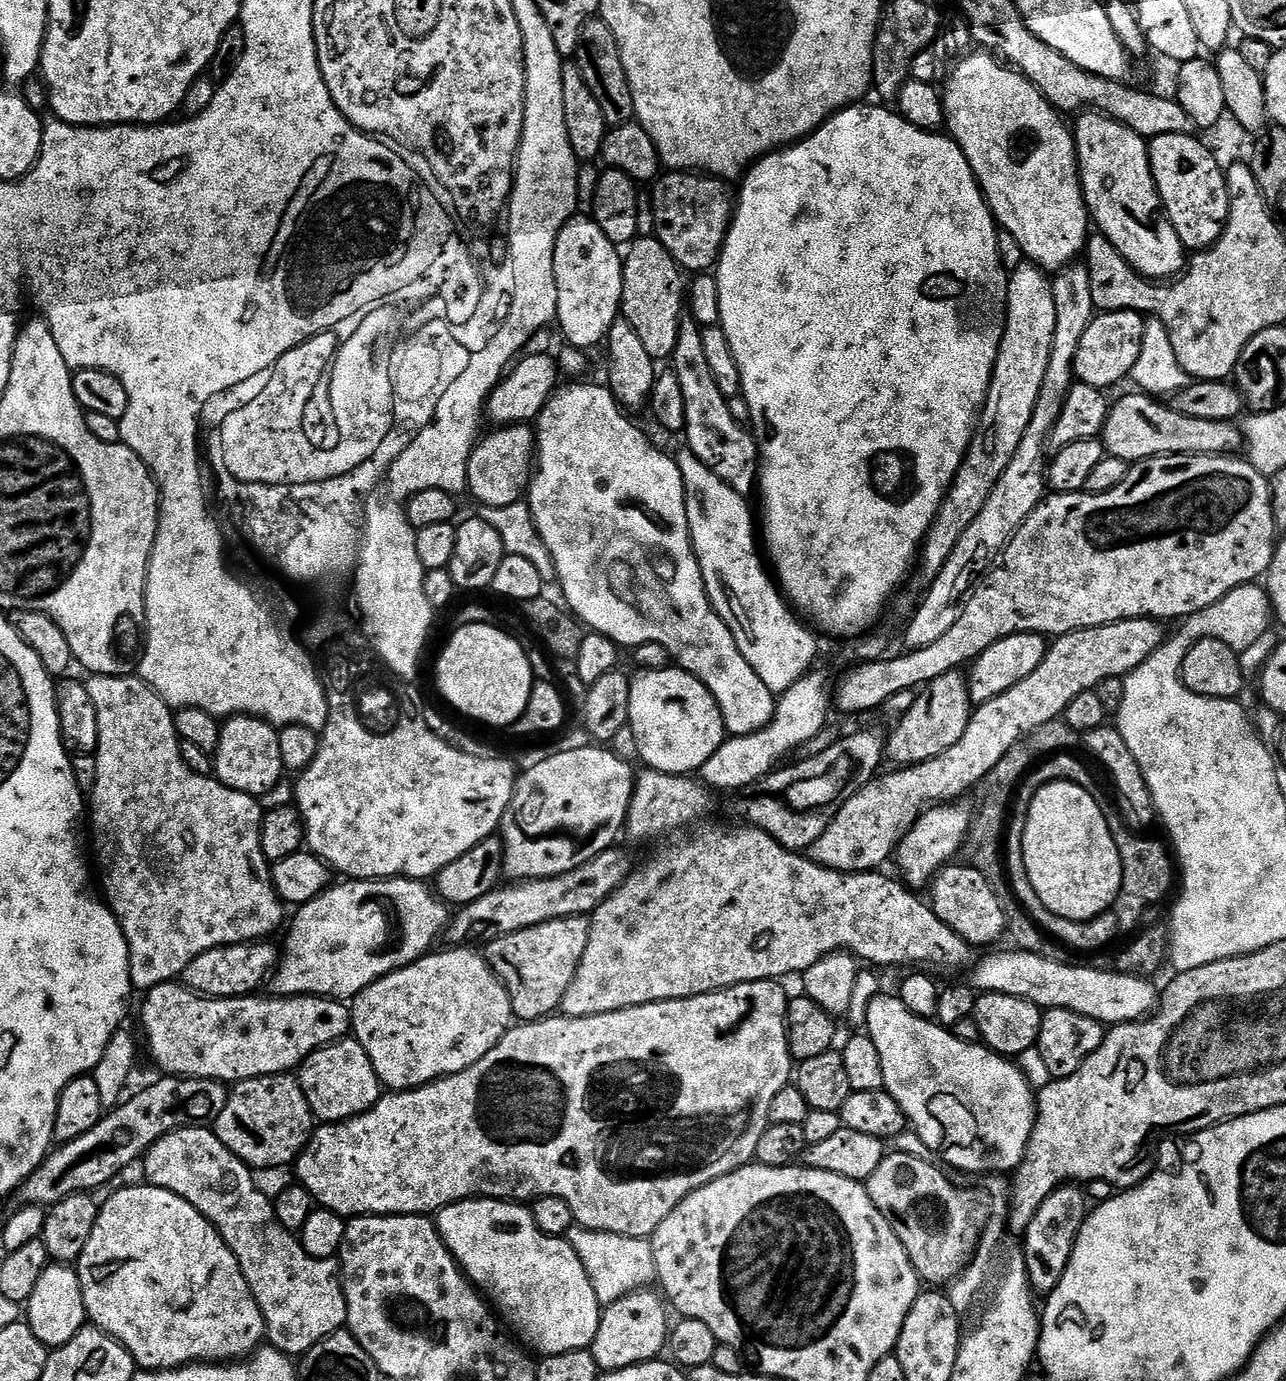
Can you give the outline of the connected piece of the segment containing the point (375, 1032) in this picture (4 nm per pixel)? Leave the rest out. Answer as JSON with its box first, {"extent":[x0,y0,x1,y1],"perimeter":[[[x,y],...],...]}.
{"extent":[351,946,513,1092],"perimeter":[[[468,946],[449,949],[449,952],[425,954],[405,968],[375,980],[351,1001],[354,1039],[366,1050],[381,1085],[392,1092],[423,1088],[434,1080],[474,1066],[513,1027],[512,1002],[488,961]]]}

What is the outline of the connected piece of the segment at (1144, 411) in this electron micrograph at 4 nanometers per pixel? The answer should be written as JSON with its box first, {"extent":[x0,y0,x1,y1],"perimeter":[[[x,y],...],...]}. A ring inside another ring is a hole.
{"extent":[1102,394,1246,462],"perimeter":[[[1147,394],[1124,396],[1108,409],[1108,421],[1104,423],[1102,443],[1107,455],[1117,456],[1129,462],[1150,460],[1153,456],[1222,456],[1236,454],[1245,447],[1246,436],[1236,429],[1231,420],[1210,422],[1202,418],[1190,418],[1177,412]]]}

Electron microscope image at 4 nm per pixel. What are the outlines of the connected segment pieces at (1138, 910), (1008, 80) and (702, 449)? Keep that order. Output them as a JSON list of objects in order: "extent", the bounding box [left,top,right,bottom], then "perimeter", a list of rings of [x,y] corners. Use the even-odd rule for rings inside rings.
[{"extent":[1006,854,1174,954],"perimeter":[[[1022,854],[1007,857],[1006,875],[1020,905],[1053,940],[1081,954],[1089,954],[1088,952],[1100,952],[1107,944],[1114,943],[1116,935],[1120,932],[1120,924],[1124,928],[1139,929],[1140,919],[1147,914],[1148,908],[1154,907],[1171,890],[1174,860],[1171,855],[1166,860],[1164,858],[1165,856],[1124,856],[1122,858],[1122,886],[1114,905],[1115,911],[1120,911],[1120,920],[1112,910],[1095,916],[1093,920],[1067,920],[1058,918],[1058,914],[1046,910],[1046,906],[1042,906],[1042,898],[1034,894],[1034,886],[1030,886],[1030,878],[1026,874],[1026,858]]]},{"extent":[942,50,1090,274],"perimeter":[[[973,50],[967,56],[955,61],[952,73],[948,76],[948,85],[943,85],[942,95],[944,97],[944,118],[947,131],[955,140],[958,147],[966,154],[966,158],[972,167],[972,173],[976,175],[976,181],[980,183],[980,190],[988,201],[988,209],[996,218],[996,223],[1001,229],[1004,228],[1016,239],[1016,244],[1025,252],[1027,259],[1033,264],[1039,264],[1045,272],[1055,274],[1061,268],[1067,268],[1069,264],[1077,259],[1076,256],[1085,251],[1090,235],[1090,213],[1088,205],[1084,203],[1084,190],[1080,187],[1080,169],[1076,162],[1076,142],[1073,133],[1063,124],[1061,113],[1053,108],[1051,102],[1030,83],[1022,73],[1007,63],[1001,62],[991,51]]]},{"extent":[674,322,758,498],"perimeter":[[[688,322],[681,327],[680,344],[674,353],[674,371],[678,378],[678,386],[682,386],[682,396],[686,398],[686,422],[683,435],[688,436],[687,451],[692,452],[722,482],[726,482],[739,496],[745,498],[753,495],[758,484],[758,441],[747,427],[736,421],[732,413],[729,397],[718,390],[718,382],[714,382],[714,374],[710,374],[710,366],[702,354],[701,329],[695,323]]]}]

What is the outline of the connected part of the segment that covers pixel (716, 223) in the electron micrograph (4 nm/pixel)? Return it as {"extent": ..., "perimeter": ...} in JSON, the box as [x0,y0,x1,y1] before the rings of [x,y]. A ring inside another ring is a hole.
{"extent":[652,170,734,274],"perimeter":[[[672,170],[661,175],[655,181],[656,189],[652,192],[652,220],[656,223],[655,239],[666,246],[666,250],[681,269],[688,274],[704,274],[715,269],[720,252],[724,248],[724,240],[728,236],[728,227],[732,224],[734,215],[734,196],[728,193],[723,179],[713,178],[708,174],[693,174],[688,170]]]}

